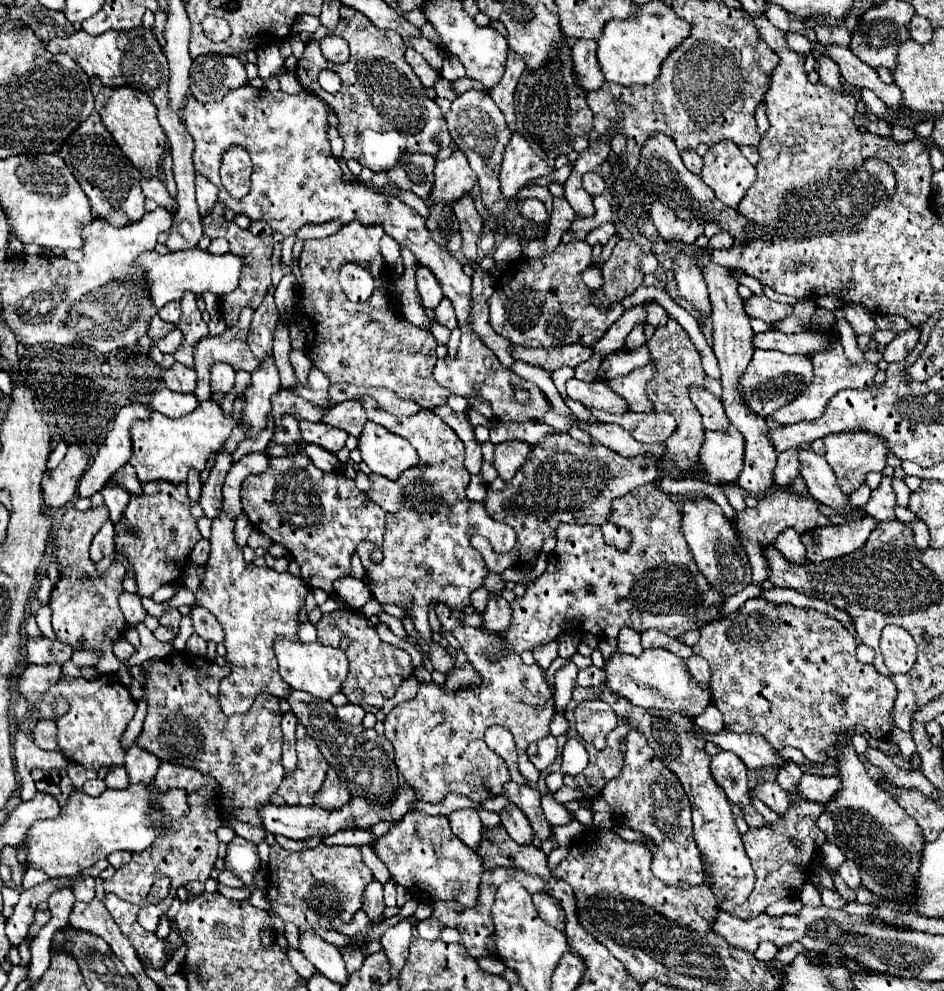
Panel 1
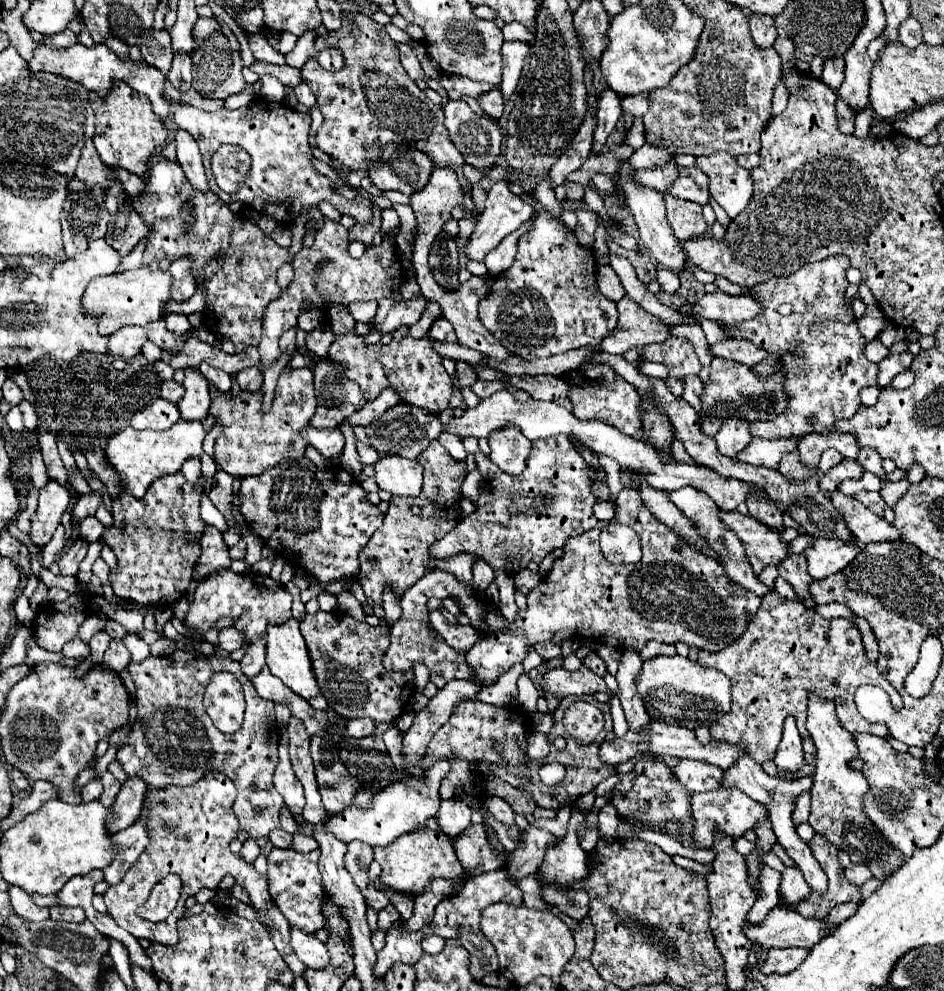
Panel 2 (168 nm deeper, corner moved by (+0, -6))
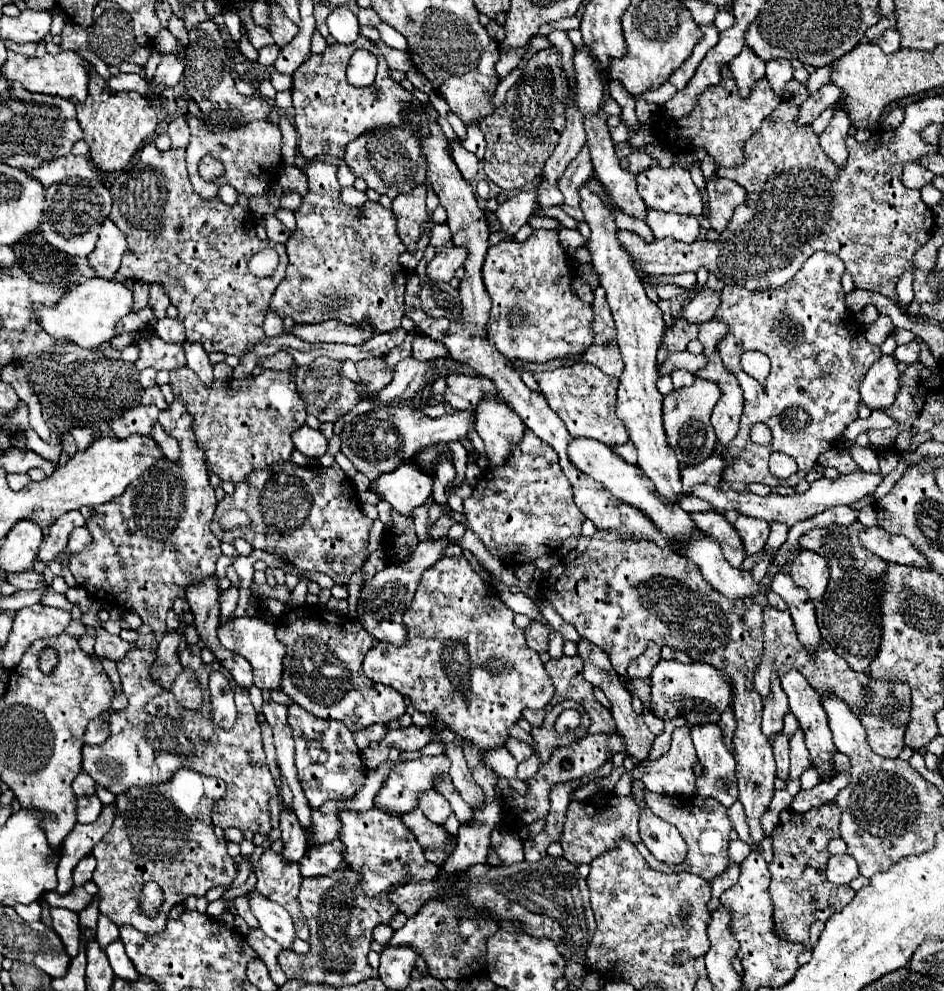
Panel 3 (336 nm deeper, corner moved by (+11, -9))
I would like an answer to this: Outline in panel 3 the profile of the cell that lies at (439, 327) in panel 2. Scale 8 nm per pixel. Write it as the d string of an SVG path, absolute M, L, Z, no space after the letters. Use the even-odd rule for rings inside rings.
M415 336L411 356L419 362L427 362L427 360L445 358L447 350L445 350L445 346L441 346L441 342L433 342L429 336Z

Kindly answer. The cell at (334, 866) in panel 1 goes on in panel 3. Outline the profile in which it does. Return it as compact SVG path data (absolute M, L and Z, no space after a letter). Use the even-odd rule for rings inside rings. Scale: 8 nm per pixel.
M267 848L261 854L261 858L255 862L253 872L257 876L257 890L265 898L281 904L293 916L297 936L301 940L309 940L309 926L303 920L301 906L297 900L297 892L299 892L299 886L303 880L299 876L299 864L287 866L287 864L283 864L281 854Z

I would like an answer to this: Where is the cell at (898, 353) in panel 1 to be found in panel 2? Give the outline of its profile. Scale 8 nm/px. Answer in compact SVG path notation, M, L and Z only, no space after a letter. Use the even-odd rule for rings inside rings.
M902 351L898 355L888 355L886 359L882 359L878 363L878 367L880 367L880 371L878 371L878 387L880 389L888 387L898 373L910 369L912 359L914 359L914 355L910 351Z

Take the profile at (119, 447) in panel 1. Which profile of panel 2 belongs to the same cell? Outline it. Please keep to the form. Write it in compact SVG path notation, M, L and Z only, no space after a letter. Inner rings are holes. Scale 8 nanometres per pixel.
M92 491L88 495L80 495L76 505L74 505L74 509L72 509L74 521L84 519L86 515L94 515L96 509L100 507L100 503L102 503L102 493L100 491Z

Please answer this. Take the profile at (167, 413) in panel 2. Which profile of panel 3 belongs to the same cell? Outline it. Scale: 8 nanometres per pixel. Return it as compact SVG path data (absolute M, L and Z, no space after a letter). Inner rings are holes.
M133 406L121 412L111 422L111 430L117 438L127 438L129 434L151 434L151 426L157 422L159 410L157 406Z

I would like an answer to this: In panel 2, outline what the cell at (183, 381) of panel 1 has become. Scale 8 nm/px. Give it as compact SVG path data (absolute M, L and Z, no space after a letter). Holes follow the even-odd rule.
M174 379L172 381L164 381L162 389L160 389L160 397L166 399L166 401L172 401L172 403L178 403L184 397L184 385L176 383Z

